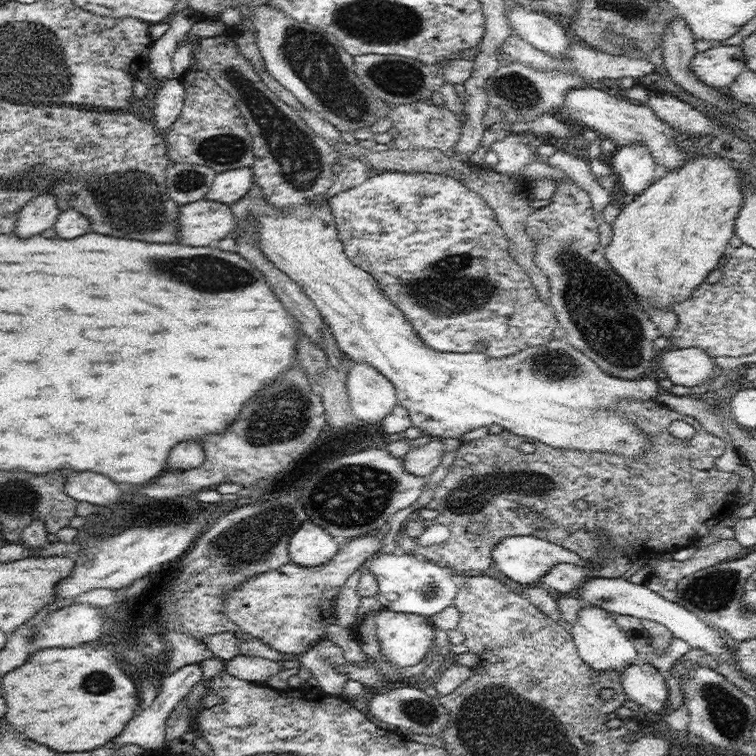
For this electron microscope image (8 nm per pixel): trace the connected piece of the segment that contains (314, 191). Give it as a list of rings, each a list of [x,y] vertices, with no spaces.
[[[228,26],[228,29],[219,36],[199,39],[193,54],[194,66],[199,71],[209,74],[213,81],[235,100],[236,106],[240,109],[252,139],[255,157],[251,167],[254,179],[262,187],[266,202],[279,210],[289,210],[293,206],[309,202],[314,197],[324,196],[336,180],[338,168],[342,162],[339,151],[312,132],[295,109],[282,102],[277,94],[265,86],[252,63],[240,52],[236,42],[238,37],[238,28]]]

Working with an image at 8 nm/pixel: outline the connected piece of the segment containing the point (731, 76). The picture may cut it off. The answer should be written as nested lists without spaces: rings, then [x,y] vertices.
[[[715,44],[691,60],[694,74],[708,86],[726,88],[746,68],[746,59],[740,45]]]

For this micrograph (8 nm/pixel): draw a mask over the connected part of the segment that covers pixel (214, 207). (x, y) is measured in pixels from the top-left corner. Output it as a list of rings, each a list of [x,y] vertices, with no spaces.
[[[206,198],[179,205],[179,242],[188,246],[215,245],[235,232],[231,205]]]

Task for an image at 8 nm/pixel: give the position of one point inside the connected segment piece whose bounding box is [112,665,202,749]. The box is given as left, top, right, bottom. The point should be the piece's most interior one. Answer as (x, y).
(147, 729)

